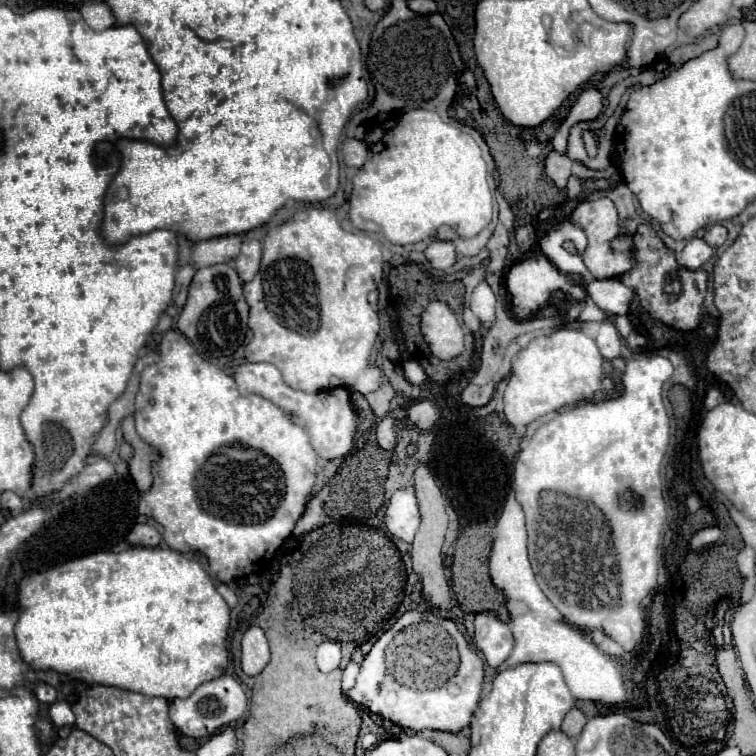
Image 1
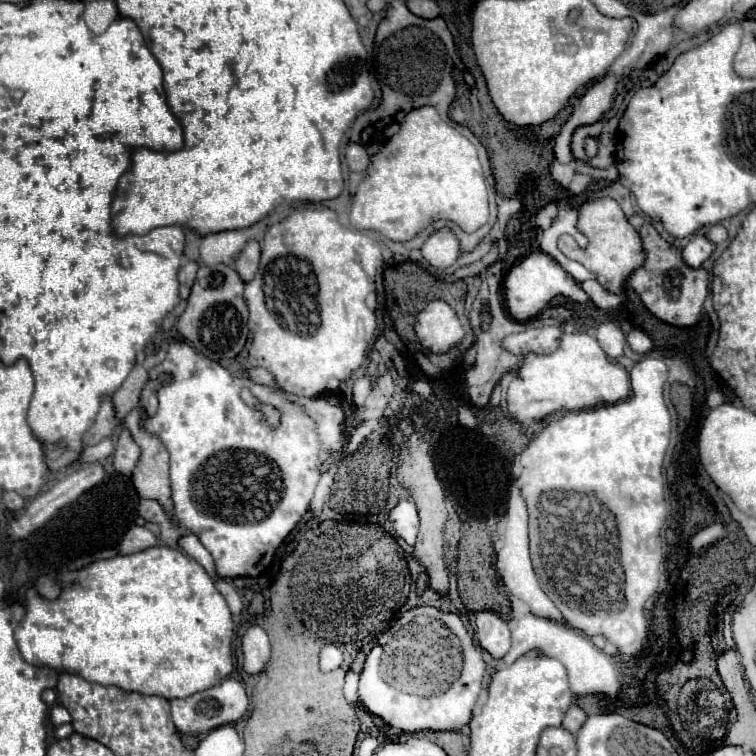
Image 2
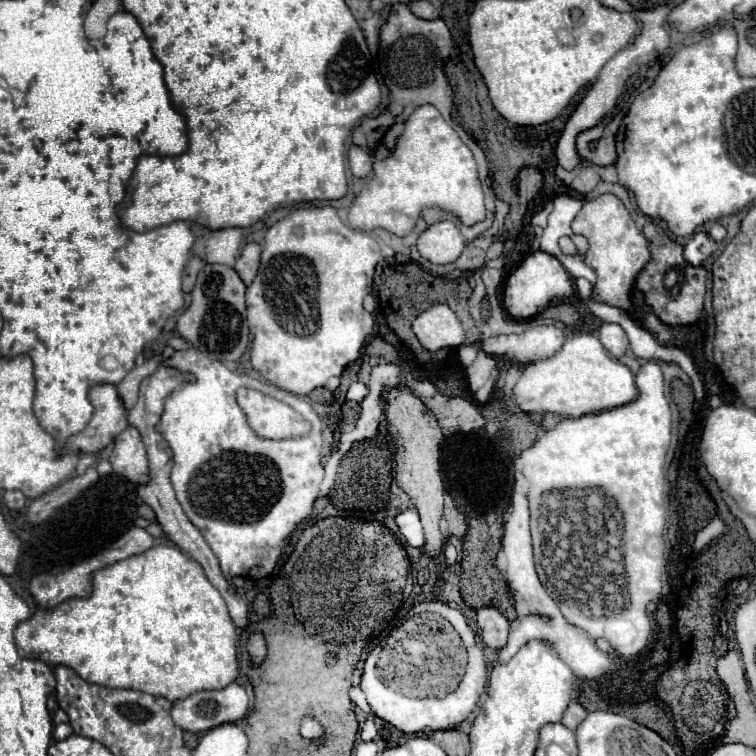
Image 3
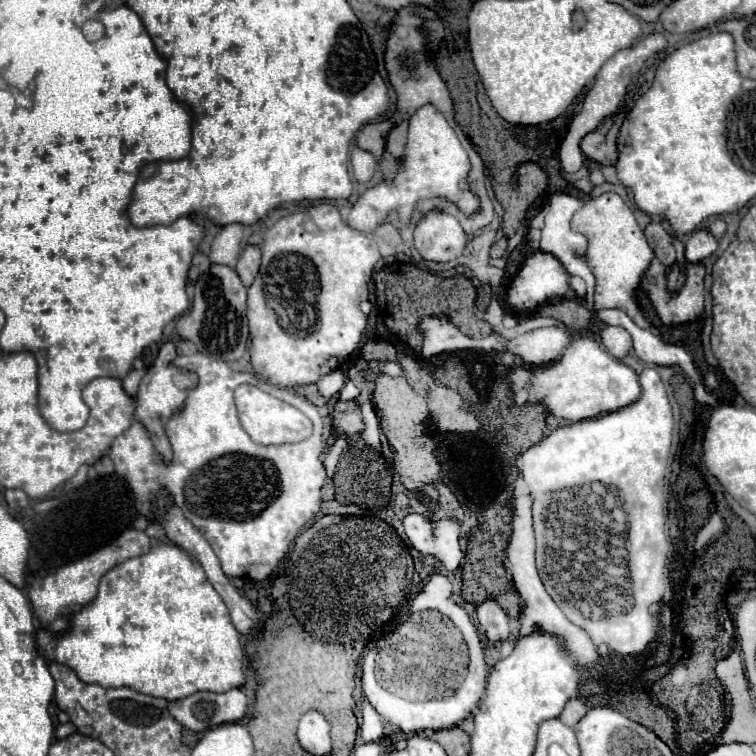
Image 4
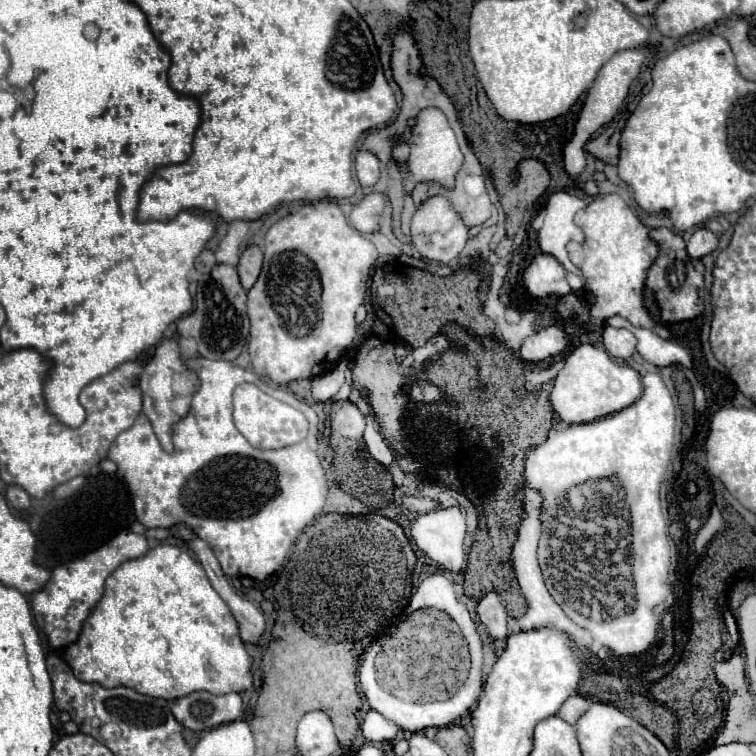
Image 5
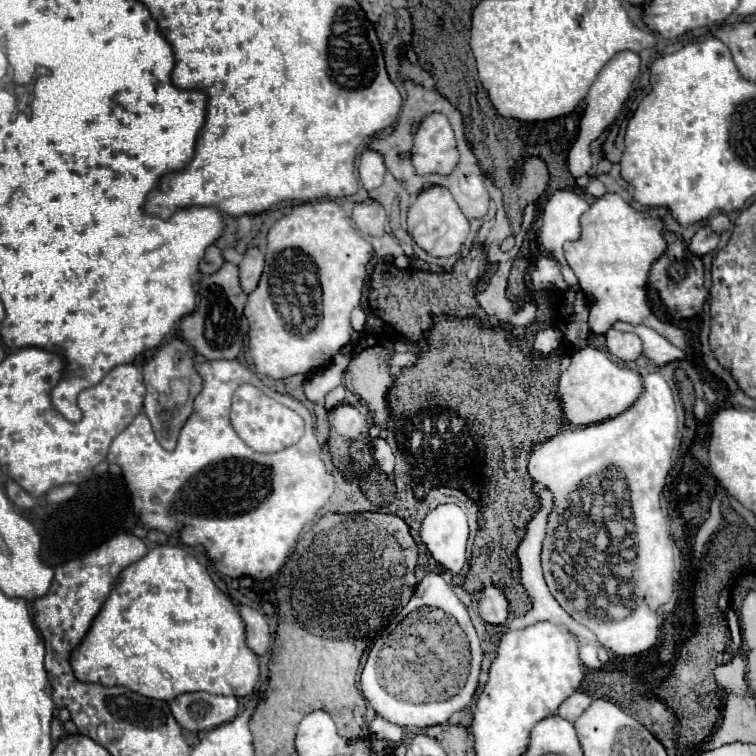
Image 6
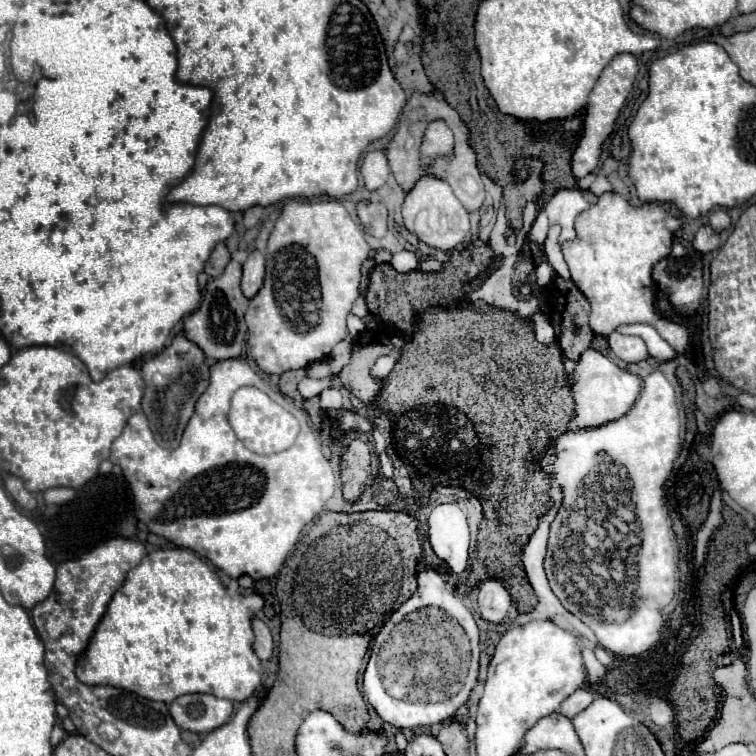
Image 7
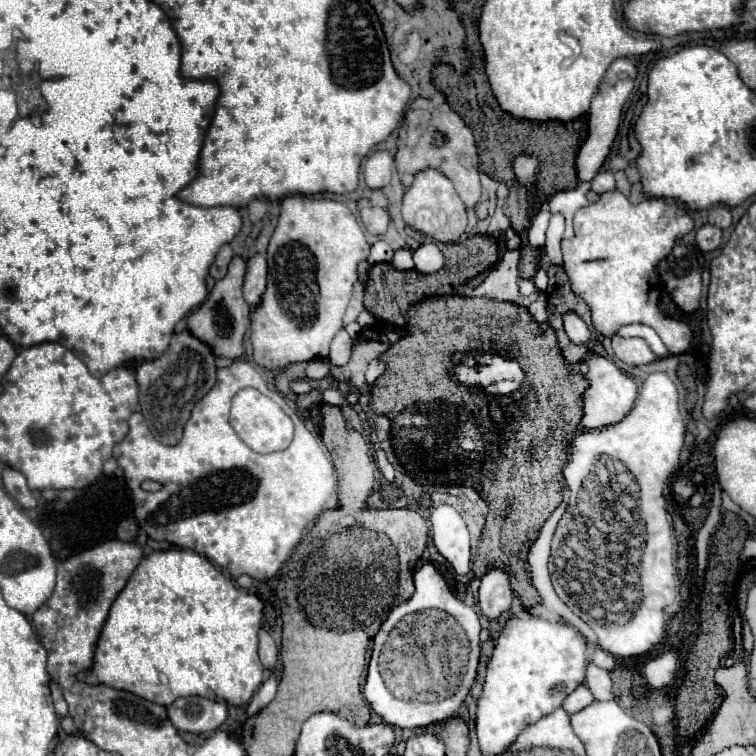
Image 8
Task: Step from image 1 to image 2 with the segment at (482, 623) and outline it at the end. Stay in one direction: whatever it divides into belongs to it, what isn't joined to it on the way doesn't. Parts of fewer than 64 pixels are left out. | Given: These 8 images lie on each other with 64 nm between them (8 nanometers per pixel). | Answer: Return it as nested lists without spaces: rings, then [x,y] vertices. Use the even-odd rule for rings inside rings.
[[[494,612],[476,614],[476,638],[492,658],[504,658],[510,650],[508,624]]]

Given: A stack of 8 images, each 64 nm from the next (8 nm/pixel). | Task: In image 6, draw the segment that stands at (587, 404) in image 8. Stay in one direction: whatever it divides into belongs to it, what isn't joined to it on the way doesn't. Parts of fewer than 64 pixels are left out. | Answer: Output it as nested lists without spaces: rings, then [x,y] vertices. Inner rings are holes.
[[[586,346],[582,350],[574,352],[570,359],[570,366],[560,374],[557,399],[562,406],[563,419],[574,426],[588,426],[588,424],[602,422],[606,418],[614,418],[614,416],[622,414],[626,408],[630,408],[634,404],[634,400],[642,392],[642,376],[636,370],[622,368],[622,366],[614,364],[608,358],[608,354],[602,352],[602,350],[598,350],[598,348]]]

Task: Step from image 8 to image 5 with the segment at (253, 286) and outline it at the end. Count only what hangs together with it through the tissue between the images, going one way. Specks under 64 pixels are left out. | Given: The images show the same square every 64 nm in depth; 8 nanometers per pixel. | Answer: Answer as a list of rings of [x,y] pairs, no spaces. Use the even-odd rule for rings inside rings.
[[[248,246],[244,250],[244,254],[240,256],[238,262],[238,274],[240,274],[240,282],[246,290],[250,290],[254,286],[254,282],[258,280],[260,268],[262,268],[262,250],[258,246]]]

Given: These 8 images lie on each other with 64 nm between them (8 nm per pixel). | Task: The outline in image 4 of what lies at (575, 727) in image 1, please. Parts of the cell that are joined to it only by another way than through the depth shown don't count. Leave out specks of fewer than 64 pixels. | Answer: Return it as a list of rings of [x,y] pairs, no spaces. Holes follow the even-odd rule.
[[[572,698],[572,700],[568,700],[564,712],[560,714],[560,720],[562,720],[564,724],[568,724],[570,728],[574,728],[574,726],[584,718],[586,712],[588,712],[588,706],[586,706],[580,698]]]

